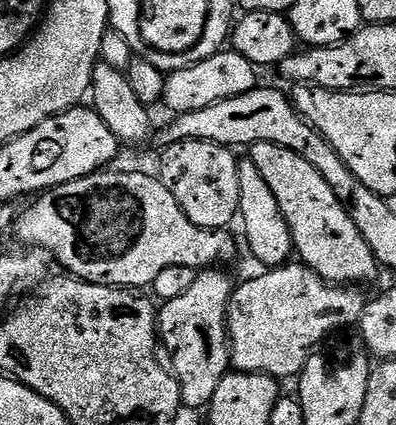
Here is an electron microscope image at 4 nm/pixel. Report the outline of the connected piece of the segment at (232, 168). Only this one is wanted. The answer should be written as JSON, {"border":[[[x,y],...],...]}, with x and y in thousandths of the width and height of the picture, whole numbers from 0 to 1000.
{"border":[[[472,327],[457,336],[429,336],[412,348],[414,376],[404,384],[404,402],[399,400],[399,419],[414,428],[419,445],[429,445],[429,454],[439,454],[439,473],[449,473],[449,482],[460,492],[460,501],[470,501],[470,511],[480,520],[490,520],[490,529],[500,529],[523,544],[561,544],[583,536],[598,522],[606,501],[606,475],[601,473],[601,365],[588,348],[563,346],[548,336],[530,332],[490,332]]]}

